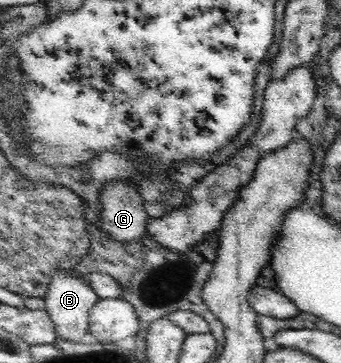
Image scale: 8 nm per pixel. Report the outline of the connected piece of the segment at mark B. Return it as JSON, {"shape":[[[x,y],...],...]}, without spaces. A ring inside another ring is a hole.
{"shape":[[[61,269],[53,274],[51,282],[49,282],[44,301],[46,311],[55,323],[58,338],[70,340],[70,342],[82,342],[85,339],[85,332],[89,329],[91,307],[99,300],[97,293],[85,278],[85,275],[76,274],[76,272],[72,272],[72,269]]]}

